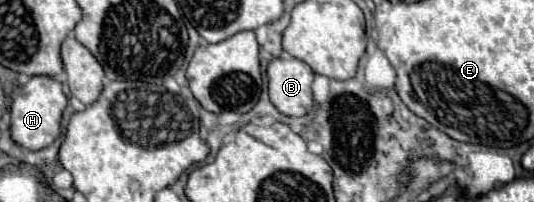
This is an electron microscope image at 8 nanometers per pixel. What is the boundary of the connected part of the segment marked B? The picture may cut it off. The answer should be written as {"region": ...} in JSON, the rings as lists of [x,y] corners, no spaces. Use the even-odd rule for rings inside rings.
{"region":[[[274,59],[268,67],[268,93],[274,107],[292,117],[304,117],[314,107],[314,71],[300,59]]]}

